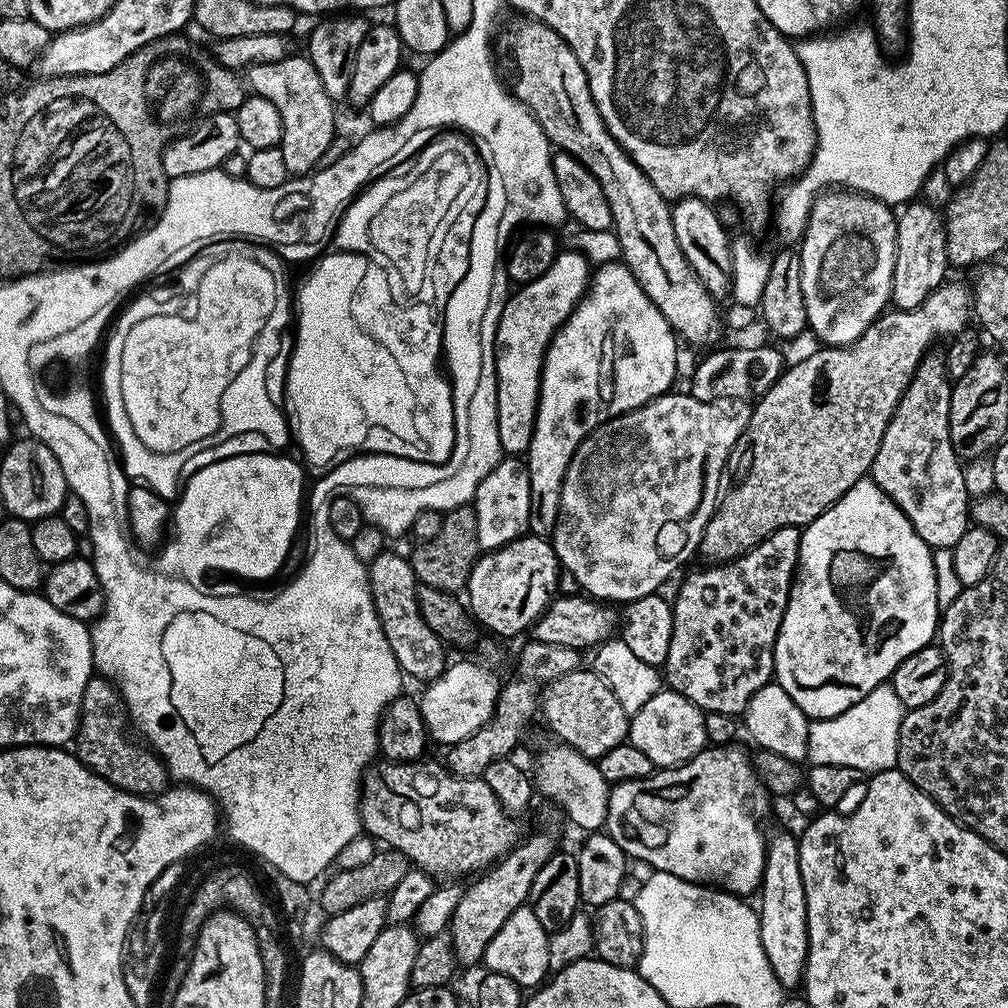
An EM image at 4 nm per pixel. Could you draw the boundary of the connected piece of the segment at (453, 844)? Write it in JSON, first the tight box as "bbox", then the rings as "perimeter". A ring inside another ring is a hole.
{"bbox":[360,759,522,878],"perimeter":[[[381,759],[368,765],[364,779],[360,781],[360,823],[363,831],[381,845],[401,852],[415,867],[433,878],[464,878],[460,876],[468,876],[471,872],[483,873],[516,847],[522,836],[520,828],[483,778],[456,776],[441,761],[439,764],[428,759]]]}

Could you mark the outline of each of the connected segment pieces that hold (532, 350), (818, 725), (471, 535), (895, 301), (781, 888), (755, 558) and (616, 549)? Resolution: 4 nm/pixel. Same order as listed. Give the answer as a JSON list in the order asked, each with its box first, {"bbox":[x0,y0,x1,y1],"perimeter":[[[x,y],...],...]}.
[{"bbox":[496,250,590,458],"perimeter":[[[560,250],[556,253],[556,261],[542,274],[542,278],[534,278],[534,282],[519,285],[509,295],[506,306],[502,310],[502,318],[498,318],[496,332],[496,389],[498,390],[498,414],[496,415],[498,445],[501,453],[512,458],[525,455],[530,446],[530,438],[534,434],[536,411],[540,401],[540,379],[544,369],[544,355],[556,331],[570,318],[570,314],[578,307],[590,283],[590,263],[583,253],[573,250]]]},{"bbox":[807,683,905,774],"perimeter":[[[882,683],[870,690],[862,702],[854,702],[850,710],[829,720],[812,720],[809,723],[807,759],[812,764],[850,766],[861,774],[875,774],[896,768],[898,734],[905,711],[905,706],[898,702],[898,694],[894,694],[891,683]]]},{"bbox":[410,506,482,594],"perimeter":[[[472,506],[453,508],[444,518],[444,525],[438,536],[425,540],[413,552],[410,552],[412,569],[420,584],[433,587],[434,590],[460,594],[468,587],[470,570],[480,559],[482,550],[478,546],[478,518]]]},{"bbox":[891,203,950,310],"perimeter":[[[909,203],[899,213],[896,221],[896,261],[891,303],[902,310],[914,310],[922,306],[922,302],[930,298],[932,291],[945,283],[949,275],[947,272],[950,272],[946,254],[946,230],[941,209],[920,203]]]},{"bbox":[758,832,808,989],"perimeter":[[[788,832],[771,833],[768,836],[768,853],[764,867],[764,879],[760,881],[758,889],[761,904],[758,904],[760,917],[760,937],[762,950],[766,950],[766,958],[778,978],[781,988],[799,989],[804,979],[804,967],[808,957],[808,923],[806,922],[806,890],[802,886],[800,873],[800,841]]]},{"bbox":[662,528,800,717],"perimeter":[[[783,528],[767,536],[761,544],[754,546],[749,552],[739,556],[738,559],[704,566],[708,568],[702,569],[701,572],[692,572],[685,578],[684,585],[680,588],[680,597],[677,600],[675,598],[672,604],[673,634],[670,637],[669,653],[666,654],[665,662],[662,665],[662,676],[671,691],[682,694],[690,702],[697,704],[701,712],[717,712],[718,714],[730,714],[739,717],[747,710],[747,703],[750,702],[750,698],[753,698],[758,690],[761,690],[773,679],[776,671],[774,666],[774,646],[778,638],[780,623],[786,614],[788,595],[796,575],[796,566],[800,562],[800,534],[800,528]]]},{"bbox":[550,390,752,602],"perimeter":[[[677,390],[669,391],[667,394],[663,396],[657,396],[656,399],[651,400],[649,404],[643,404],[640,408],[635,408],[633,412],[627,412],[626,414],[622,414],[621,416],[616,416],[612,420],[608,420],[604,424],[599,424],[597,428],[595,428],[590,435],[583,440],[578,446],[578,450],[574,454],[574,458],[570,462],[570,466],[566,470],[566,478],[562,482],[562,502],[560,503],[560,513],[558,514],[558,526],[556,527],[556,532],[550,537],[550,543],[553,548],[556,549],[556,557],[560,559],[563,571],[569,572],[573,578],[578,581],[581,589],[587,595],[601,601],[601,602],[616,602],[612,600],[622,600],[621,602],[629,602],[636,599],[642,598],[644,595],[650,595],[652,593],[659,593],[661,591],[664,583],[667,582],[668,579],[671,578],[672,575],[675,574],[676,571],[679,570],[680,567],[683,566],[684,563],[687,562],[688,559],[693,555],[694,557],[697,555],[698,549],[700,547],[700,543],[702,542],[702,538],[704,537],[704,531],[706,530],[706,526],[710,522],[710,518],[713,514],[716,513],[716,506],[720,502],[720,498],[722,495],[722,487],[720,488],[720,483],[725,483],[726,480],[726,469],[730,464],[730,457],[732,454],[732,448],[735,444],[737,444],[740,440],[741,434],[744,432],[744,427],[748,424],[748,419],[752,417],[752,408],[750,407],[749,401],[746,400],[716,400],[715,402],[702,402],[698,398],[694,398],[691,394],[685,394],[684,396],[680,392],[676,392]]]}]

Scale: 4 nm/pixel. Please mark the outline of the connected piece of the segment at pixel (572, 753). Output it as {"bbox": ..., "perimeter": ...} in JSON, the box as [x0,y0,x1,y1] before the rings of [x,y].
{"bbox":[534,742,610,834],"perimeter":[[[552,742],[540,752],[540,769],[534,772],[538,792],[560,804],[559,811],[569,816],[584,834],[596,834],[608,822],[608,793],[610,785],[604,781],[596,760],[584,756],[569,744]]]}

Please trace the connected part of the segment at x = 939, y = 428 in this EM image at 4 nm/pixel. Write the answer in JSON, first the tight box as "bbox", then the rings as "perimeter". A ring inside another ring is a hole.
{"bbox":[870,354,970,548],"perimeter":[[[938,354],[925,356],[916,368],[910,386],[898,402],[886,434],[882,434],[882,446],[870,469],[870,479],[906,514],[914,526],[918,538],[926,542],[929,548],[955,548],[962,534],[970,526],[970,497],[964,481],[964,469],[950,440],[950,398],[953,381],[949,379],[945,368],[945,357]]]}

